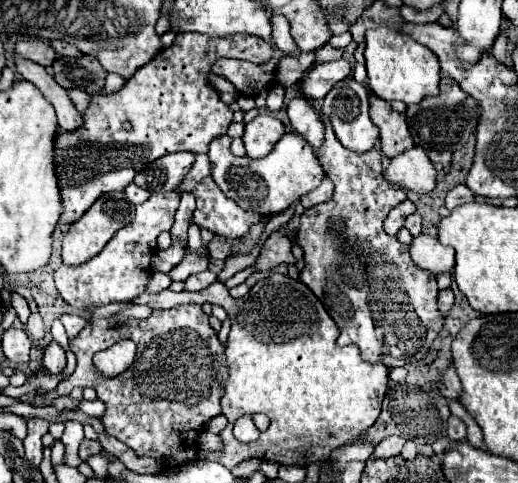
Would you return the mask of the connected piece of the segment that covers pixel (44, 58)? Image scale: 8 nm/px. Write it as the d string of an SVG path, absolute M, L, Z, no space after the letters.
M30 40L30 42L18 42L16 52L22 54L24 58L40 64L40 66L50 66L54 62L54 48L46 42L40 40Z

